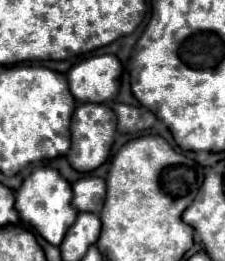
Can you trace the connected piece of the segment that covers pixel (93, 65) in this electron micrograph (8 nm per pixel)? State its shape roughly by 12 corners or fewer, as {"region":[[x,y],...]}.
{"region":[[90,56],[66,74],[78,102],[118,96],[122,64]]}

